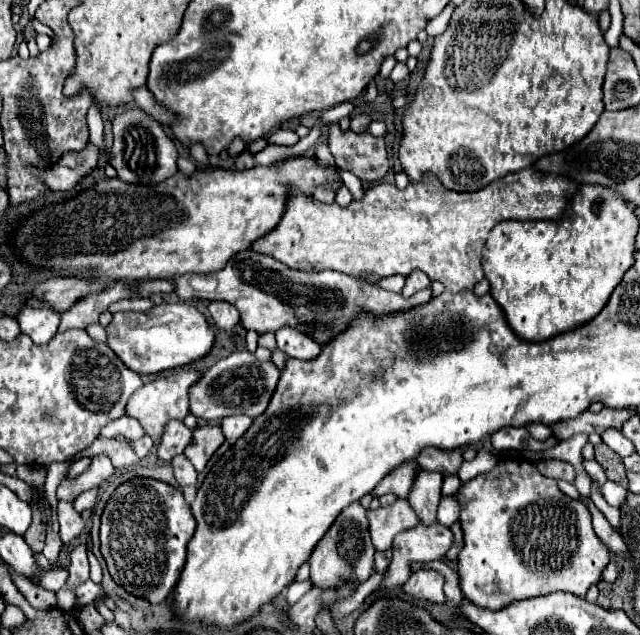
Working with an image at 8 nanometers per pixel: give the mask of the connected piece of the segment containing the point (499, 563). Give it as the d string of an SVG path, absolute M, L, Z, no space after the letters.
M499 460L499 464L487 472L487 474L479 474L473 480L469 480L467 484L461 486L461 490L457 492L459 504L461 504L461 526L463 526L463 534L465 534L465 548L459 552L459 578L461 578L461 590L465 594L465 598L469 602L473 602L475 606L481 606L483 610L501 610L513 602L519 600L527 600L527 598L537 598L537 596L545 596L545 594L553 594L553 592L571 592L577 596L585 596L591 584L599 582L601 570L609 564L609 550L607 546L597 538L593 526L591 526L591 514L585 508L583 502L573 500L569 496L565 496L559 488L557 482L553 478L547 478L543 474L537 474L537 470L533 470L533 464L527 460Z

